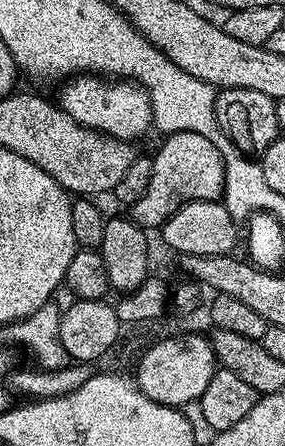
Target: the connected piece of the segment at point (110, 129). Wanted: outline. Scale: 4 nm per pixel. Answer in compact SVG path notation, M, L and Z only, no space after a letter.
M80 74L63 81L61 86L62 95L56 98L57 105L81 126L119 138L122 142L135 140L146 129L151 129L154 113L150 97L146 89L133 80L111 80L97 74Z

